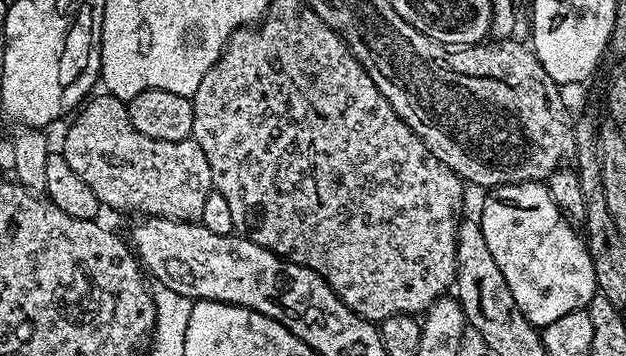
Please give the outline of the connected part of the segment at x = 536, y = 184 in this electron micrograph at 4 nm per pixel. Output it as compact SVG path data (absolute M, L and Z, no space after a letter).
M540 181L505 182L491 192L492 199L485 201L478 215L487 258L500 270L499 278L509 287L517 309L537 329L549 327L558 317L566 317L566 313L585 310L598 293L596 266L588 252L588 244L577 228L576 232L566 220L560 219L560 207L544 185Z

